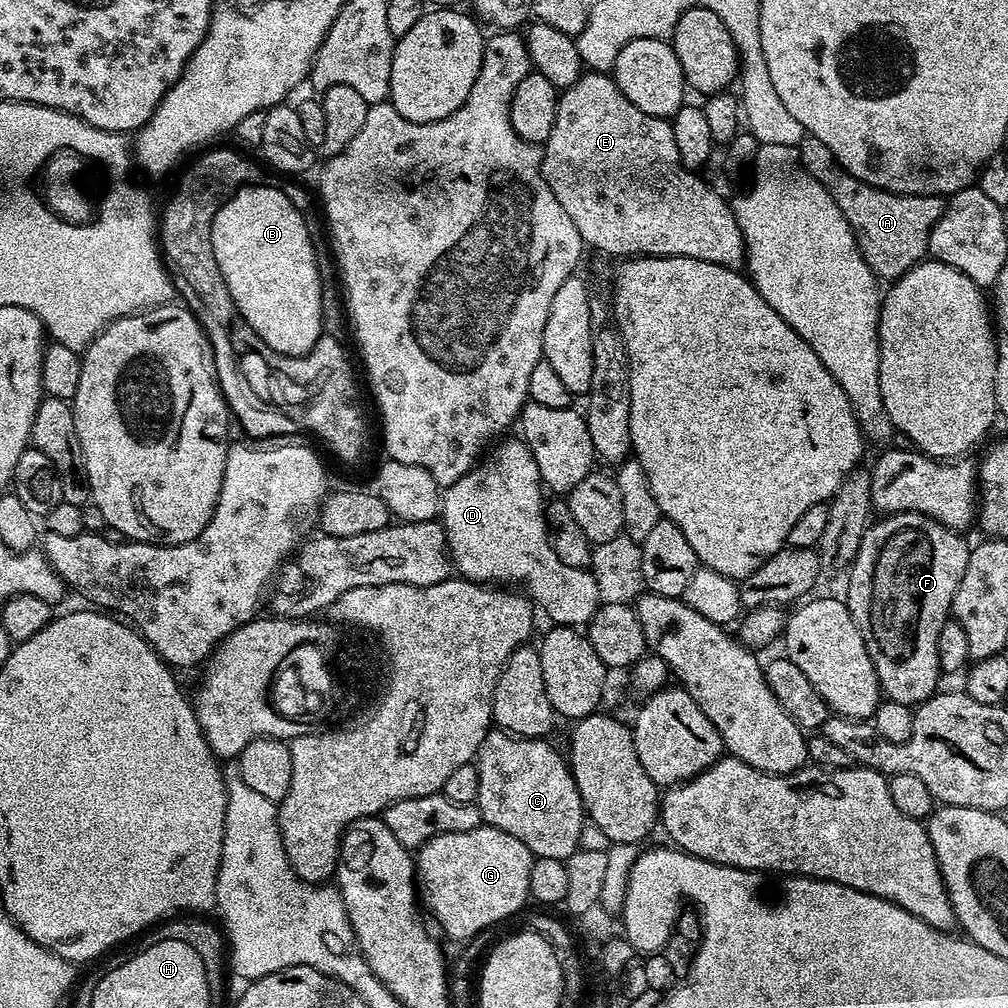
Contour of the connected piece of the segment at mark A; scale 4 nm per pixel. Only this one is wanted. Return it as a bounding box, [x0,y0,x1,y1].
[798,135,945,282]

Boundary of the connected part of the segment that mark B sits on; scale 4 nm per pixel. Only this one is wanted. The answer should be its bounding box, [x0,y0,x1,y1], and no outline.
[212,183,323,356]

